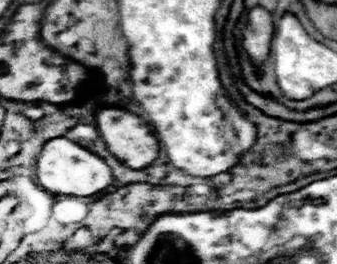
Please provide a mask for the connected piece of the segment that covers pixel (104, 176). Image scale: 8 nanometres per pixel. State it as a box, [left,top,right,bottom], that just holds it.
[37,137,113,195]

